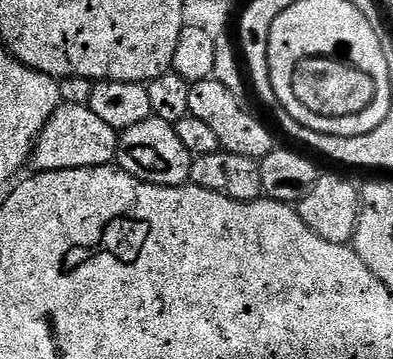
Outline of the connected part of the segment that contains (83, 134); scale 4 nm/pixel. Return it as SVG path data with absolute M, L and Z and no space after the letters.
M62 103L54 110L48 125L38 137L32 152L32 167L35 172L39 171L63 171L64 169L80 169L81 167L108 167L118 158L118 136L119 132L112 129L112 125L100 121L96 113L87 105L72 105Z

